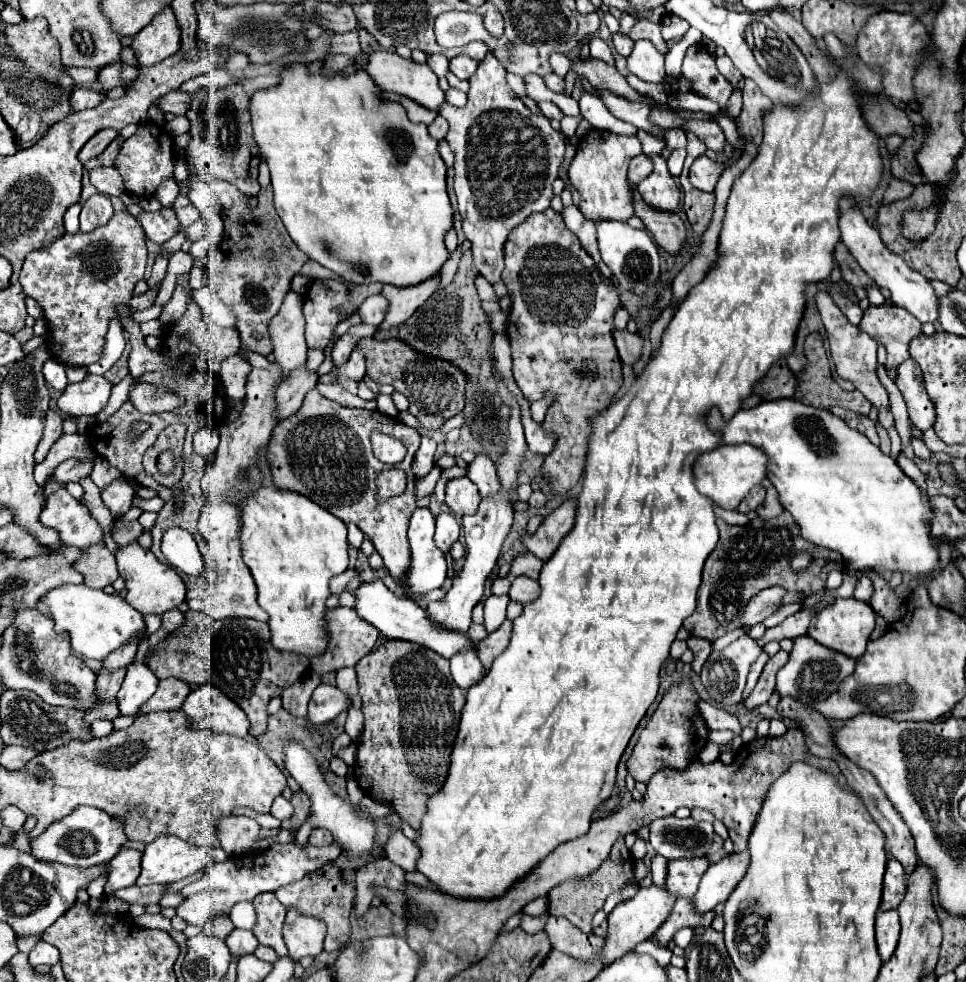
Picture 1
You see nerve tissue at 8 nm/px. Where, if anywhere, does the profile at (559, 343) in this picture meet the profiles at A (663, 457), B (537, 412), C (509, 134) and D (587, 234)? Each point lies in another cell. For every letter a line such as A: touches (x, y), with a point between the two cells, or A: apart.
A: touches (590, 434)
B: touches (550, 404)
C: touches (509, 234)
D: touches (585, 249)

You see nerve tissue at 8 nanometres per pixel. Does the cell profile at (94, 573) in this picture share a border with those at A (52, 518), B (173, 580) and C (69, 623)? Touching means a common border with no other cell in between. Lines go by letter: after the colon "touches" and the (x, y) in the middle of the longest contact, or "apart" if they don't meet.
A: touches (91, 544)
B: touches (116, 565)
C: touches (92, 587)

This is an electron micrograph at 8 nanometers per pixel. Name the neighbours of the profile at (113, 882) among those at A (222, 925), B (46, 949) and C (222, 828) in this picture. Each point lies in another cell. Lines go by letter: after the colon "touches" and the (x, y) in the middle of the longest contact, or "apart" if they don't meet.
A: apart
B: apart
C: apart

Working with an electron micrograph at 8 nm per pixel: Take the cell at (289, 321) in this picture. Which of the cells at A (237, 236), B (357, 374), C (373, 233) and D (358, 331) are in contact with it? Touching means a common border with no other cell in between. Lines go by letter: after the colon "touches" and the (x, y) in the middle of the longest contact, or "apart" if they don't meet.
A: touches (271, 318)
B: apart
C: apart
D: apart

